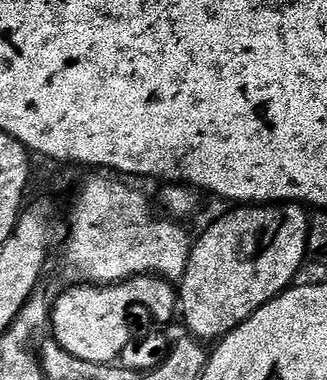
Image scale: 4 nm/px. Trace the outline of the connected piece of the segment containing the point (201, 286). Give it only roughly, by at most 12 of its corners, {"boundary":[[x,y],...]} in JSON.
{"boundary":[[247,205],[195,239],[185,329],[223,339],[307,261],[303,205]]}

